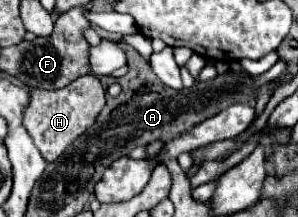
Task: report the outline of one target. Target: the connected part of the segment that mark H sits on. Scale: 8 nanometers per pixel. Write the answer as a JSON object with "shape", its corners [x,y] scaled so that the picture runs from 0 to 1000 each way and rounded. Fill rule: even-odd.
{"shape":[[[302,341],[255,359],[208,415],[101,415],[101,479],[81,525],[81,581],[154,747],[181,747],[248,636],[262,636],[289,590],[309,581],[315,544],[356,479],[349,442],[356,433],[336,369]]]}

